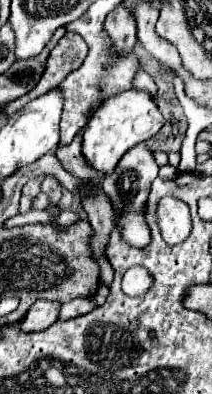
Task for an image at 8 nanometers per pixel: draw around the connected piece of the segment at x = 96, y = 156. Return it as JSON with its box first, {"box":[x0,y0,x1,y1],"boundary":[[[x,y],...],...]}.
{"box":[82,91,162,175],"boundary":[[[124,91],[122,95],[116,95],[108,99],[88,121],[84,133],[82,133],[82,155],[102,175],[110,175],[114,167],[118,165],[120,157],[134,145],[148,141],[154,137],[162,127],[162,113],[158,111],[158,105],[154,99],[144,91]]]}

